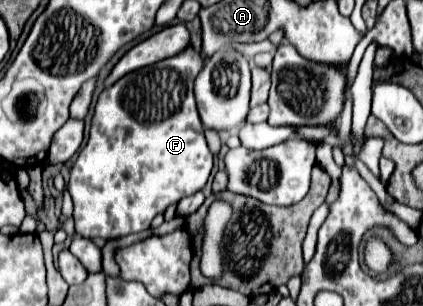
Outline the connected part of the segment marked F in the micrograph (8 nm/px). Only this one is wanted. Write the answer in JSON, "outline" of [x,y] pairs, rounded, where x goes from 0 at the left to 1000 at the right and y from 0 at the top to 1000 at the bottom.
{"outline":[[[444,147],[411,186],[293,245],[236,304],[213,402],[208,467],[184,500],[161,592],[161,624],[175,657],[180,761],[203,781],[236,775],[260,788],[345,755],[369,703],[383,703],[407,663],[421,663],[430,644],[487,605],[501,559],[501,500],[459,324],[459,265],[482,206],[473,173]]]}

